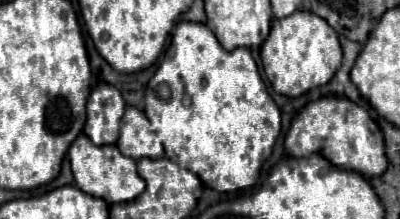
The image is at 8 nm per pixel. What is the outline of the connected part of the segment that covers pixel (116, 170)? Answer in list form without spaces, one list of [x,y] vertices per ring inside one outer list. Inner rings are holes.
[[[78,135],[68,149],[68,159],[74,173],[74,183],[78,189],[102,197],[106,203],[132,201],[144,191],[144,179],[138,175],[136,161],[124,157],[116,145],[94,145],[88,135]]]

